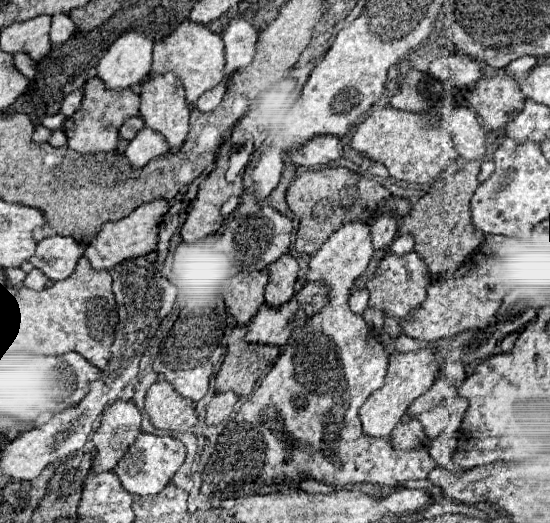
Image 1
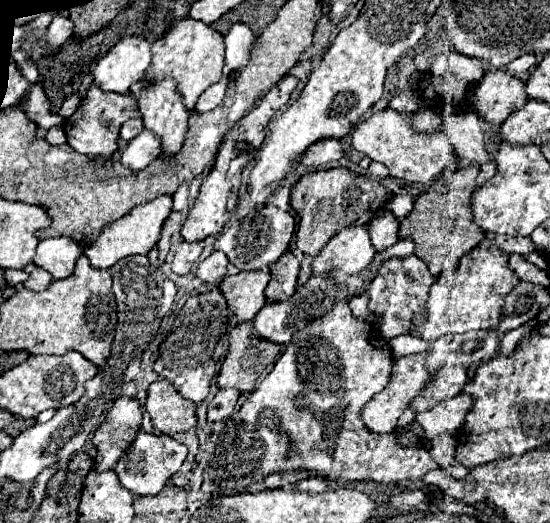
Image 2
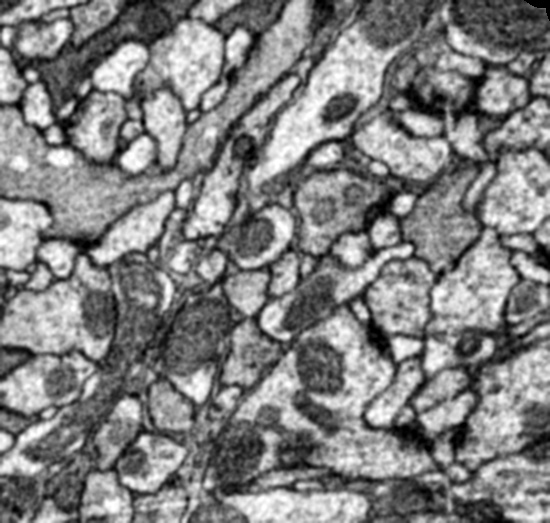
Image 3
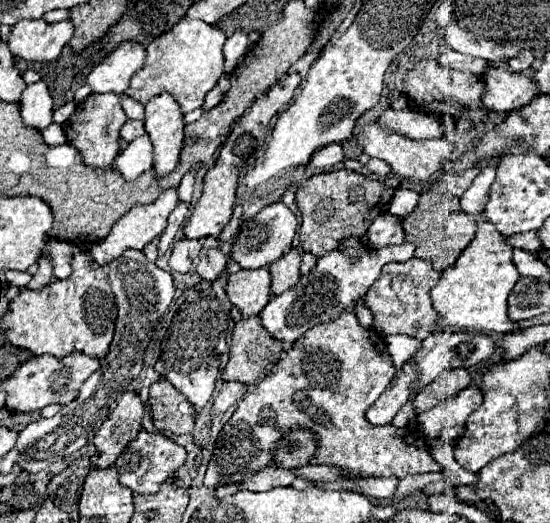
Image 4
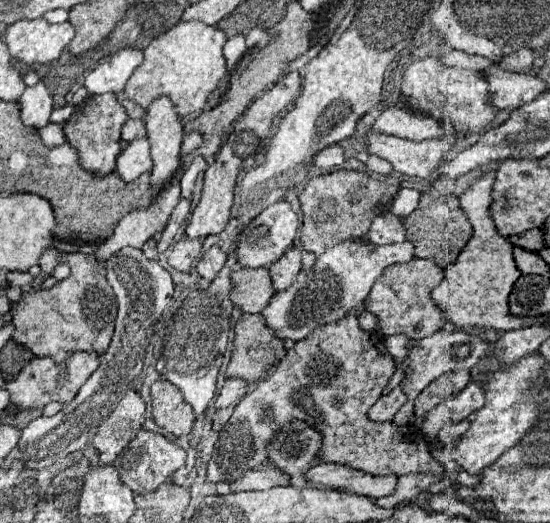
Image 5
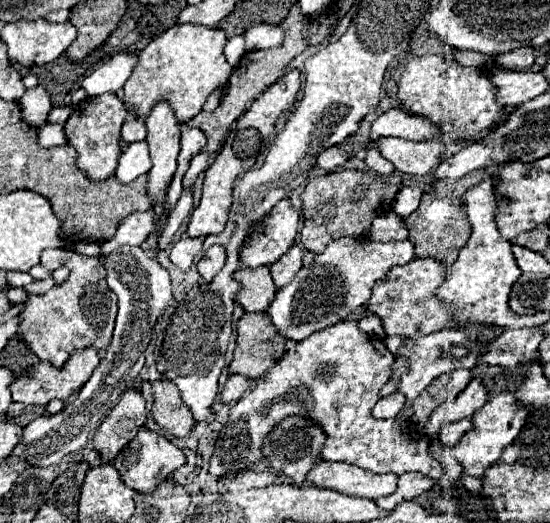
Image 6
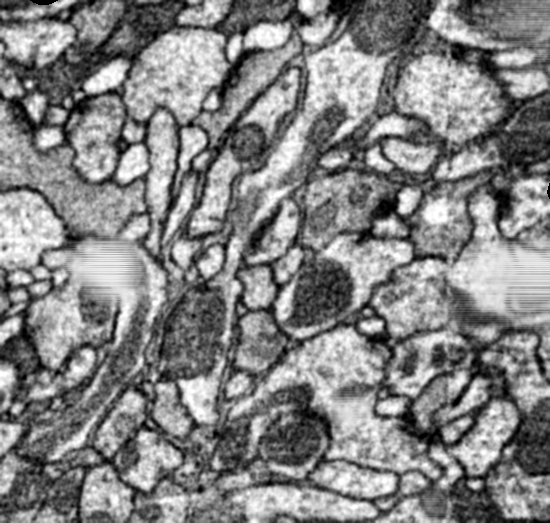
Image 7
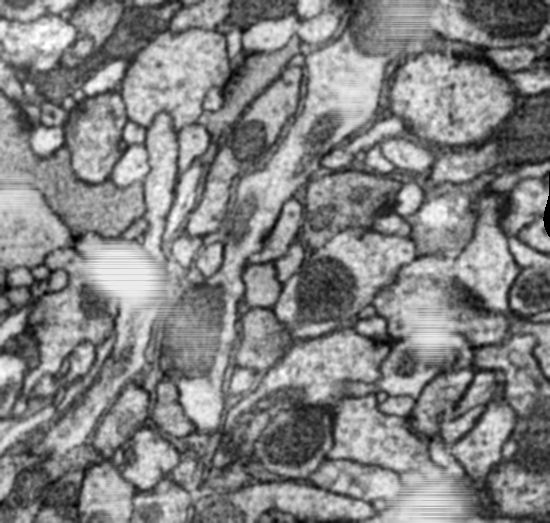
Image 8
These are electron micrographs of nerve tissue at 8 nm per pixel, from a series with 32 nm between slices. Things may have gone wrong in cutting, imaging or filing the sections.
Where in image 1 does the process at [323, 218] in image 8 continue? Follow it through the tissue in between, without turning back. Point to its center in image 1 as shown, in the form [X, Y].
[323, 201]

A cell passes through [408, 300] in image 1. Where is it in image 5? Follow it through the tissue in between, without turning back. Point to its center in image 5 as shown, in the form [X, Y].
[401, 299]

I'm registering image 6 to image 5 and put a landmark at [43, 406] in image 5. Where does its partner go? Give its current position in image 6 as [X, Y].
[43, 406]

